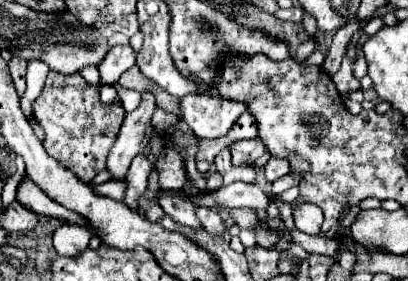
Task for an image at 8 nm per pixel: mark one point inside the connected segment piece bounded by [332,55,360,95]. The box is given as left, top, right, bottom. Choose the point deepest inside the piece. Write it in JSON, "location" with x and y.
{"location":[344,80]}

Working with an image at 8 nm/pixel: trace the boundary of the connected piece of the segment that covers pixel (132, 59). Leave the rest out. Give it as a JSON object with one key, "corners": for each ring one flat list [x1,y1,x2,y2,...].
{"corners":[[126,43,112,47,110,53,104,57,104,61,98,65,98,71,104,83,114,83,120,79,122,73,126,73,134,65,136,65,136,51]]}

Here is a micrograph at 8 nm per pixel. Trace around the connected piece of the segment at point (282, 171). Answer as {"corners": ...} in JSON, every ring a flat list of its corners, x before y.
{"corners":[[270,157,270,161,266,163,264,171,266,171,266,179,272,183,272,181,288,175,290,173,290,165,288,165,288,161,284,161,280,157]]}

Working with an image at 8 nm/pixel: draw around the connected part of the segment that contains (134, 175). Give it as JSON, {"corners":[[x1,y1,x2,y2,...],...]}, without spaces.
{"corners":[[138,155,128,173,126,173,126,181,128,181,128,189,126,189,126,197,124,197,124,203,132,209,132,211,138,211,138,197,146,191,148,187,148,175,150,175,150,161,144,157,144,155]]}

